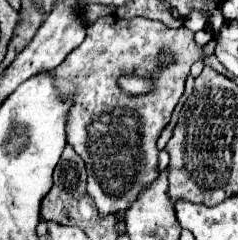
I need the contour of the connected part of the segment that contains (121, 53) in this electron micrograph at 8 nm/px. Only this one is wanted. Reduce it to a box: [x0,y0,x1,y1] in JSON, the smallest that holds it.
[55,16,203,214]

